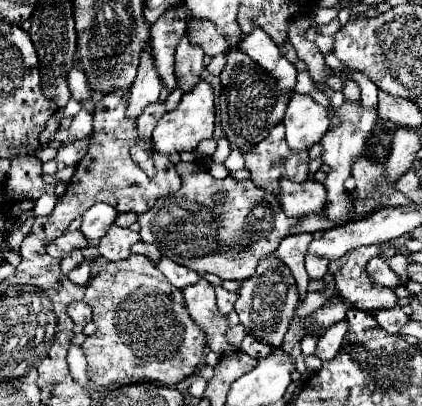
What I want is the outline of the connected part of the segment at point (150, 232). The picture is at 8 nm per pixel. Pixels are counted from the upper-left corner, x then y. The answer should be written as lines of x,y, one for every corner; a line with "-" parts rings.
179,161
175,169
183,181
181,189
171,197
159,199
147,213
139,215
139,235
145,243
157,245
161,255
195,269
199,275
215,273
221,279
249,279
259,259
277,251
283,237
331,229
331,221
323,221
323,213
289,219
275,195
263,193
251,181
215,179
199,161

